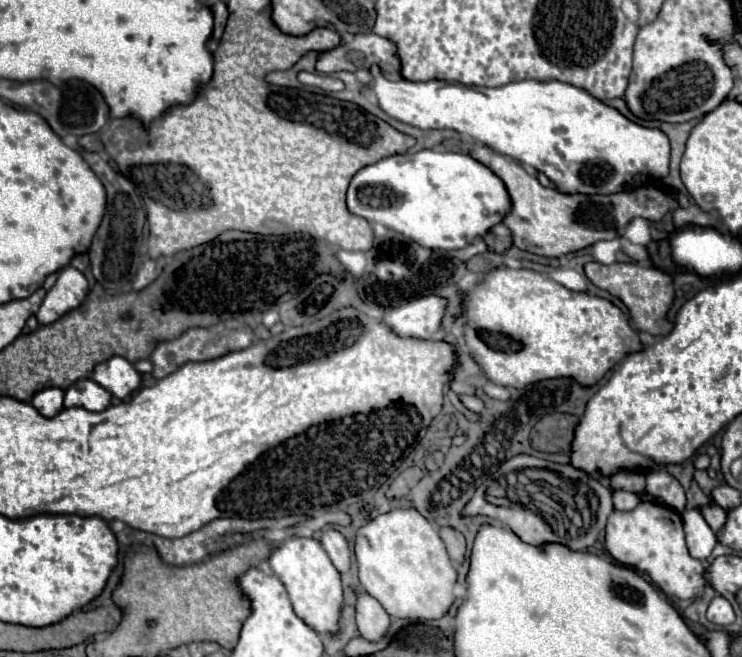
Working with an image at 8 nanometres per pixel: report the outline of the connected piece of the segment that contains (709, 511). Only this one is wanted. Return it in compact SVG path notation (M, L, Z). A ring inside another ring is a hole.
M716 503L702 505L702 507L698 507L698 511L702 513L702 517L708 521L708 525L710 525L714 531L718 531L718 529L724 525L726 511L724 511L720 505L716 505Z

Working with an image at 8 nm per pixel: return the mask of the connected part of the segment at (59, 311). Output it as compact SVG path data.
M64 267L62 273L58 275L54 287L46 293L36 319L40 325L48 325L54 323L58 317L62 317L64 313L76 309L88 293L88 281L84 277L82 271L74 269L74 267Z

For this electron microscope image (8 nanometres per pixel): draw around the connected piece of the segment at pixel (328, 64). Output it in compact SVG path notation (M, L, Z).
M358 33L352 41L340 43L338 47L322 51L316 57L318 73L356 71L368 69L370 65L378 65L390 79L400 77L400 63L396 59L396 51L392 51L392 43L372 33Z

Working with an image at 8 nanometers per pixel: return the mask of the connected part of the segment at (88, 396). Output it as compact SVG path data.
M80 379L64 393L64 407L84 407L88 411L104 411L112 395L92 379Z

